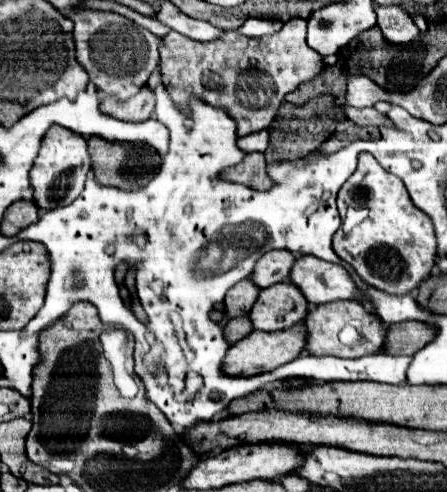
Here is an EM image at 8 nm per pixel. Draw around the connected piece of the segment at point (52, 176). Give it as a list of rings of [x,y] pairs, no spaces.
[[[52,126],[42,140],[40,154],[30,172],[30,184],[34,188],[34,204],[44,210],[68,206],[84,190],[88,170],[90,170],[90,154],[86,140],[66,128]]]

